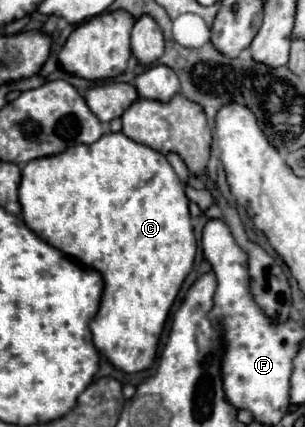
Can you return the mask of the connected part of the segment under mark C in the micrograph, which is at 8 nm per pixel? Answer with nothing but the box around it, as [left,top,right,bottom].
[20,133,196,373]

